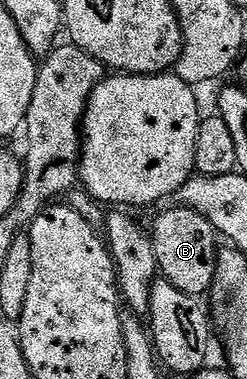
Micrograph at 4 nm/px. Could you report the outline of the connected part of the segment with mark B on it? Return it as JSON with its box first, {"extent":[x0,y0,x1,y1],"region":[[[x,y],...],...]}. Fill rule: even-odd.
{"extent":[150,205,218,296],"region":[[[173,205],[157,217],[156,224],[150,227],[150,234],[159,274],[168,279],[174,289],[182,289],[182,293],[207,296],[212,289],[218,254],[218,236],[210,221],[194,209]]]}

